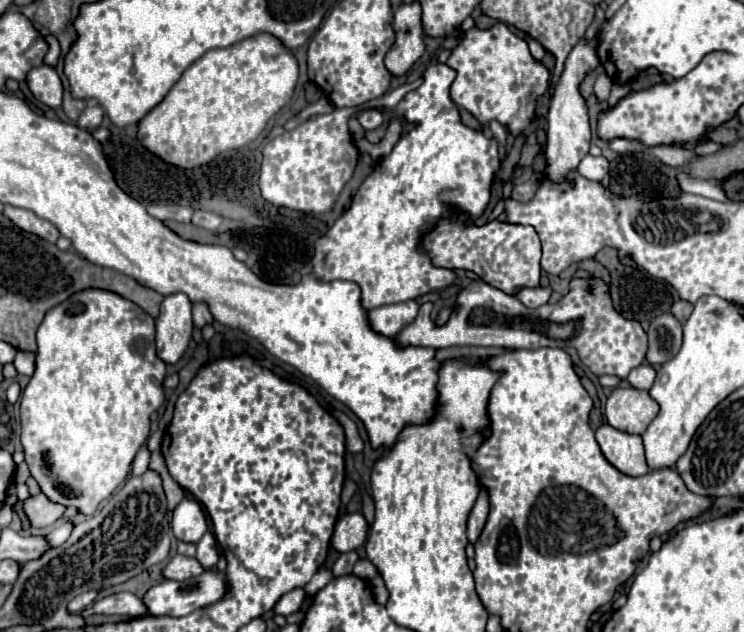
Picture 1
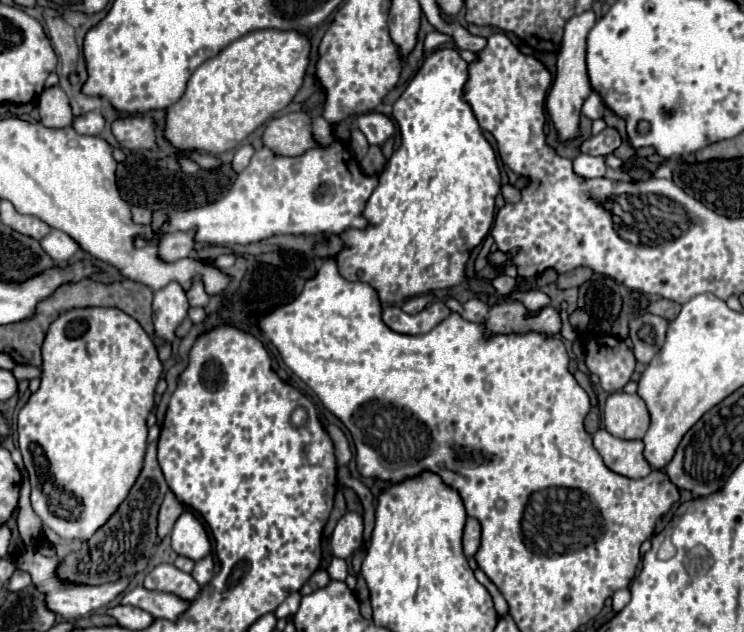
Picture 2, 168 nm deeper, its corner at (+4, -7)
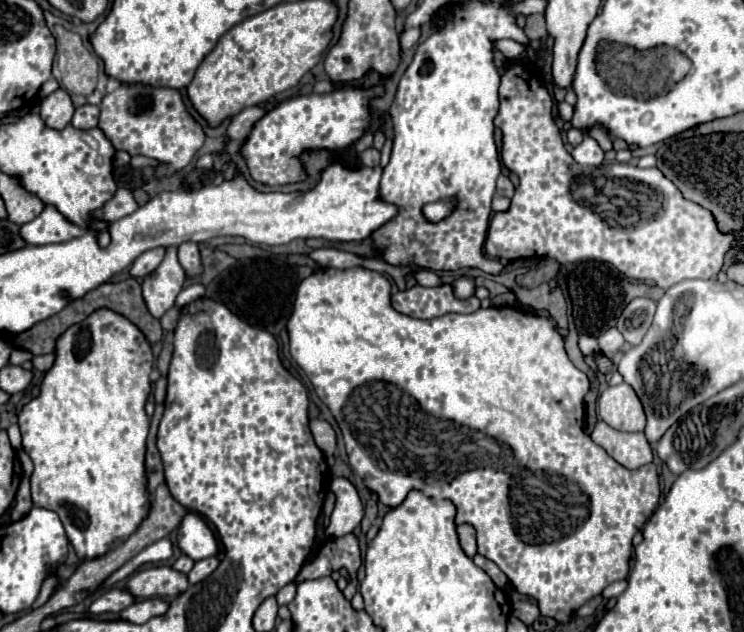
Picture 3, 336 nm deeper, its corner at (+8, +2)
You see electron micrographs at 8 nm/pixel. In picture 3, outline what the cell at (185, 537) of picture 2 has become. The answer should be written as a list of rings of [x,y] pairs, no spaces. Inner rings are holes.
[[[186,513],[182,517],[176,529],[176,541],[178,541],[178,547],[194,561],[212,557],[218,551],[214,533],[204,523],[204,519],[196,513]]]

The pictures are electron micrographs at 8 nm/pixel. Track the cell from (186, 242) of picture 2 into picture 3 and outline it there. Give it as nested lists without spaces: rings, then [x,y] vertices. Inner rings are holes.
[[[156,247],[156,249],[150,249],[150,251],[144,251],[132,265],[130,269],[130,275],[132,277],[146,277],[148,273],[152,273],[164,259],[166,255],[166,247]]]

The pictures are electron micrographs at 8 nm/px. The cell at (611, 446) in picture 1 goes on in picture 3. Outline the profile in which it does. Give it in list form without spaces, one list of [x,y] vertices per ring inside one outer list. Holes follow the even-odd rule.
[[[598,421],[592,431],[592,441],[626,469],[640,469],[652,463],[652,449],[644,433],[616,431],[604,421]]]

